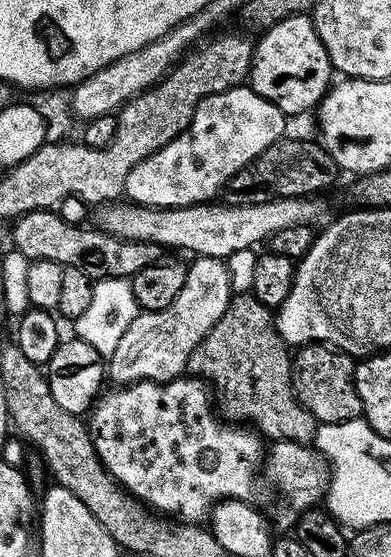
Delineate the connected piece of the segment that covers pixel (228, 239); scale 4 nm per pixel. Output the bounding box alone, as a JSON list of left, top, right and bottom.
[102,197,333,260]

